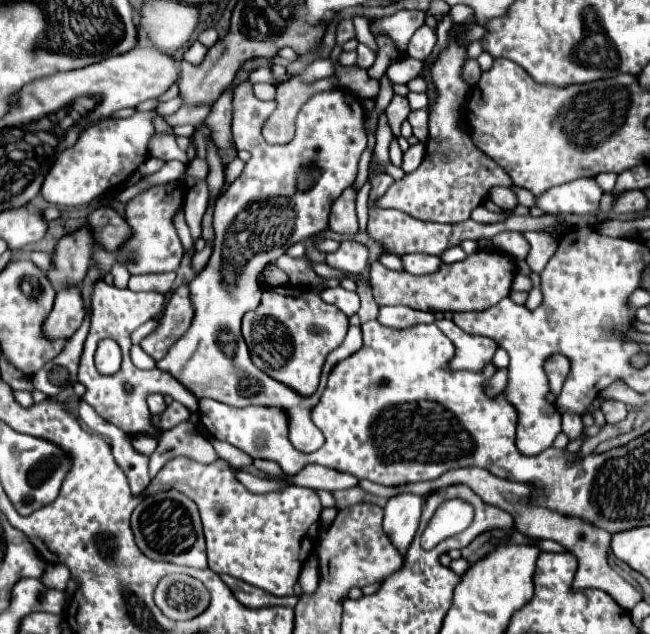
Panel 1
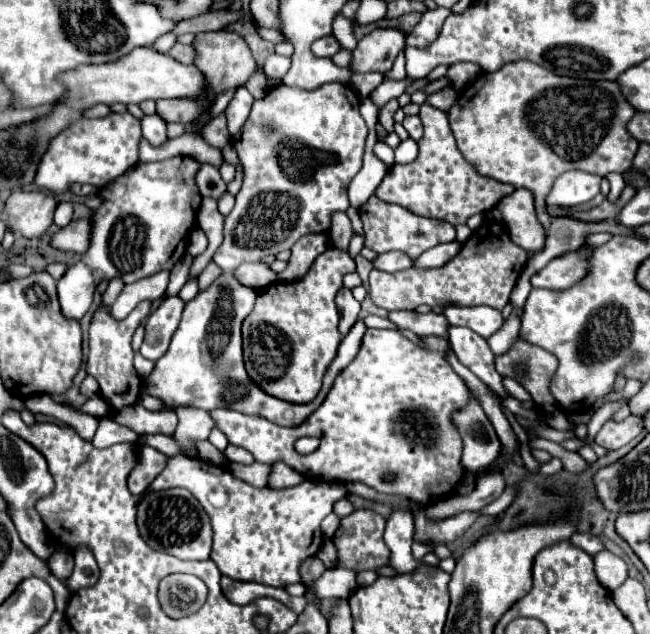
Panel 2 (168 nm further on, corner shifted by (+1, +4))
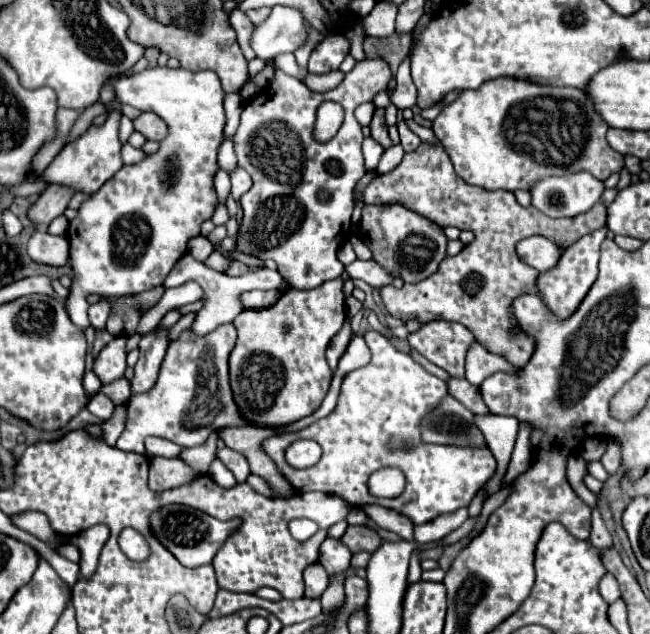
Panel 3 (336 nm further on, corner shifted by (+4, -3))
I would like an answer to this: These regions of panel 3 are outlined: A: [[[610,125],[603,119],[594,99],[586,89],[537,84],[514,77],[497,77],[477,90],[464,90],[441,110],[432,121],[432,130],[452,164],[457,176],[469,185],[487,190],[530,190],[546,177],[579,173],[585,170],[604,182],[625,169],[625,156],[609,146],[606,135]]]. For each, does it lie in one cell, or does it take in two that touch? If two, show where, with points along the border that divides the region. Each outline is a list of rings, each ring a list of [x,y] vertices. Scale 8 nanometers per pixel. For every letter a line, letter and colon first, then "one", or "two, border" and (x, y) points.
A: one

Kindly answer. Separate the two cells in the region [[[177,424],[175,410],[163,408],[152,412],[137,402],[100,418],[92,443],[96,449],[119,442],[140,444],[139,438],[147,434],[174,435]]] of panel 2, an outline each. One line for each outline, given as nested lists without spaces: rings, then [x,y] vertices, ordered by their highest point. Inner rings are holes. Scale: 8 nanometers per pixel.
[[[139,402],[119,411],[112,410],[107,417],[141,437],[147,434],[174,435],[178,424],[175,410],[163,408],[152,412]]]
[[[103,417],[100,418],[92,443],[96,449],[105,449],[119,444],[119,442],[140,444],[140,437],[136,432],[118,425],[117,422],[110,420],[108,417]]]

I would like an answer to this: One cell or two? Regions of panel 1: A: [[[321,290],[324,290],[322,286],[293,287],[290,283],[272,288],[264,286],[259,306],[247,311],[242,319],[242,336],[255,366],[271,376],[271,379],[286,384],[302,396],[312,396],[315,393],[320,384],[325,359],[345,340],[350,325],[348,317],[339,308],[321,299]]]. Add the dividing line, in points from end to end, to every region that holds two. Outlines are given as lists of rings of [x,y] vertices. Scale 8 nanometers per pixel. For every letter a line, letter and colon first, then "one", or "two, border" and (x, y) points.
A: one

